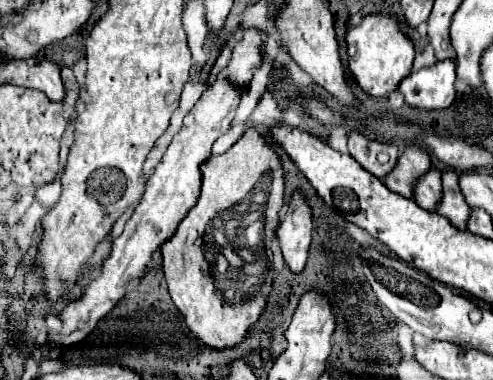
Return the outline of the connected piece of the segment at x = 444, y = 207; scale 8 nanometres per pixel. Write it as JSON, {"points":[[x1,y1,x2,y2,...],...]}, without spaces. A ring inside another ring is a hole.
{"points":[[454,170,442,172,442,198,436,206,438,214,444,214,446,218,452,218,456,226,464,226,470,214,470,206,464,202,464,196,460,194,458,186,458,174]]}

